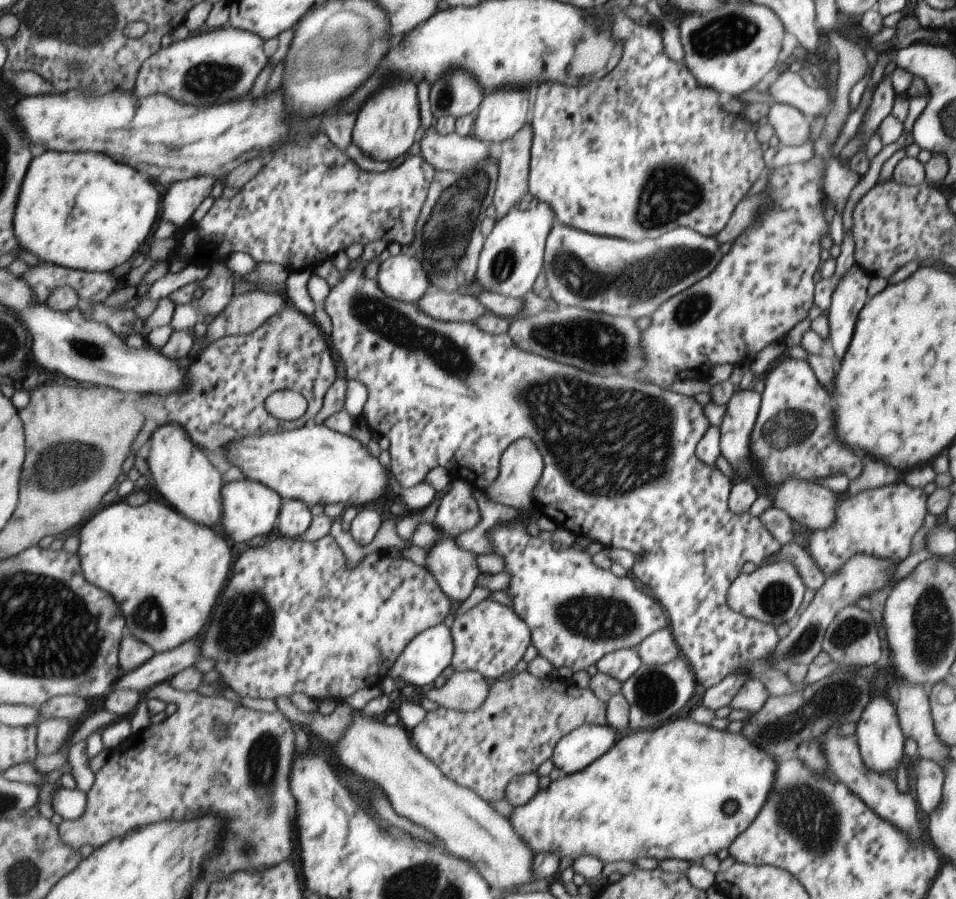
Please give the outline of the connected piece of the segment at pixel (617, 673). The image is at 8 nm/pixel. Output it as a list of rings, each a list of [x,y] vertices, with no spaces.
[[[623,649],[603,655],[596,663],[596,670],[625,683],[641,666],[642,661],[638,654],[631,649]]]

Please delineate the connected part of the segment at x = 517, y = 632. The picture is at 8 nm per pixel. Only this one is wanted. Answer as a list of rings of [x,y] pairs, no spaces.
[[[484,599],[462,614],[453,615],[450,627],[453,634],[454,652],[449,673],[475,671],[484,679],[499,678],[511,670],[529,646],[529,630],[525,622],[515,616],[509,607],[501,606],[491,599]]]

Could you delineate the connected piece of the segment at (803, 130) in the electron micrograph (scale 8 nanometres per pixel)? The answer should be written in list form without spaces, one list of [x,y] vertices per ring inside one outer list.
[[[773,103],[763,118],[773,129],[780,146],[799,146],[809,139],[809,124],[799,109],[783,103]]]

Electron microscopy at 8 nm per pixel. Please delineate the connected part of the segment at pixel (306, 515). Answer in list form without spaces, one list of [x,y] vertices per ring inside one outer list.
[[[287,499],[279,512],[277,528],[284,537],[297,539],[301,534],[305,534],[309,524],[313,524],[313,518],[315,516],[311,512],[311,507],[305,502]]]

